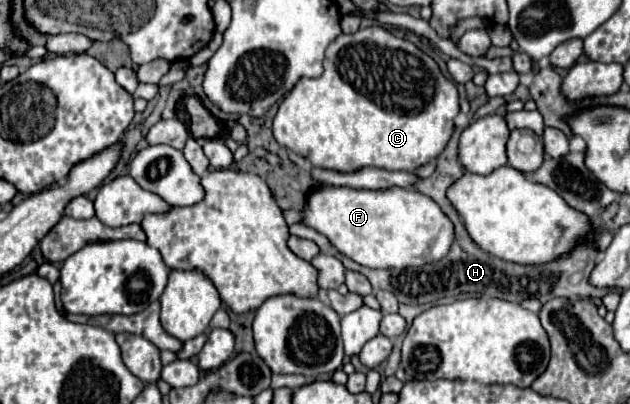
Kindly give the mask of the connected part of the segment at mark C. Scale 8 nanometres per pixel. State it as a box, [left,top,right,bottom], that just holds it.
[273,27,459,171]

